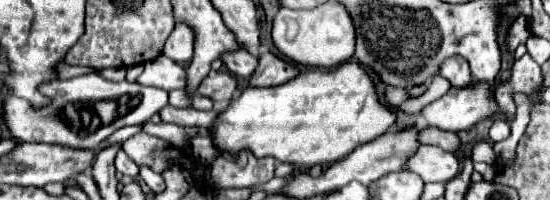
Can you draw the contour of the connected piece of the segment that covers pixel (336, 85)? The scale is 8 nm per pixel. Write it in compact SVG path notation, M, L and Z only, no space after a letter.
M345 62L335 70L307 70L293 80L273 88L247 88L239 98L231 100L225 110L219 112L211 126L211 142L219 154L239 156L241 150L249 150L255 158L275 158L279 162L293 164L297 168L311 168L315 164L333 164L345 158L359 144L371 142L385 134L395 122L395 110L379 102L375 86L367 70L357 62Z

